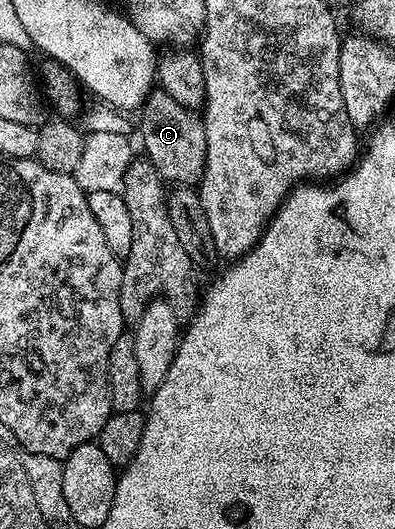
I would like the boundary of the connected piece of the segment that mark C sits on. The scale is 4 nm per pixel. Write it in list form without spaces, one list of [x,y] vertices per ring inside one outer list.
[[[159,88],[153,89],[138,111],[140,138],[144,141],[143,153],[154,164],[154,168],[168,184],[191,187],[199,183],[206,164],[206,138],[201,115],[188,110],[178,100],[166,96]]]

